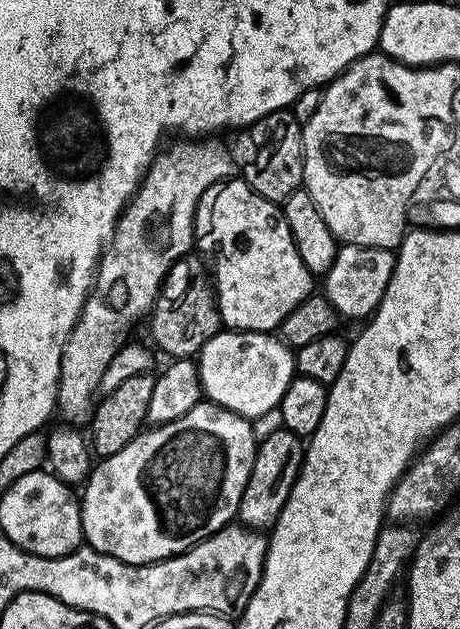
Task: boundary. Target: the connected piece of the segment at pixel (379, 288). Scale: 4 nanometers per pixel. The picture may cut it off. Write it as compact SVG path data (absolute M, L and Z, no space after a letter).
M341 246L334 257L334 265L330 265L330 269L322 276L322 293L345 320L367 320L382 301L386 285L390 285L396 257L397 252L386 247Z

